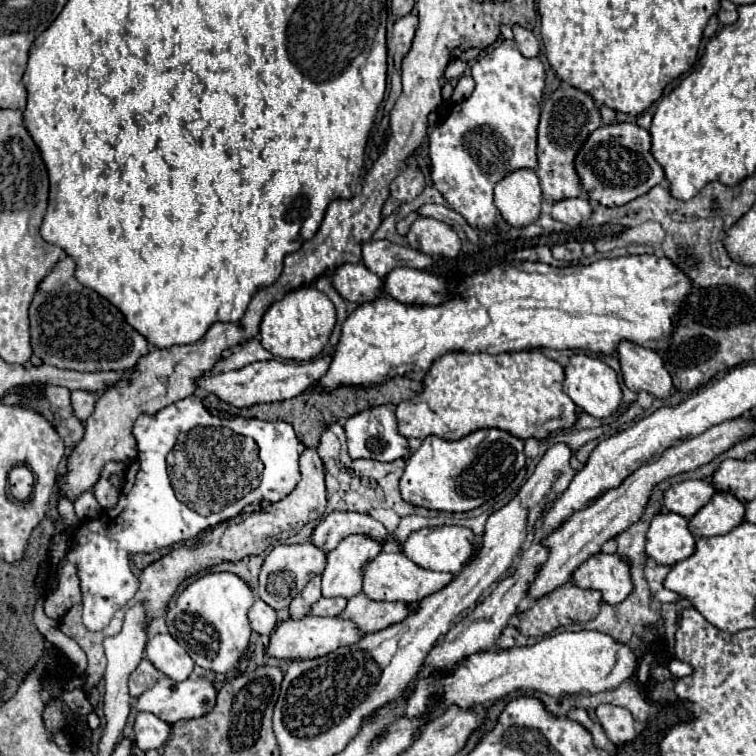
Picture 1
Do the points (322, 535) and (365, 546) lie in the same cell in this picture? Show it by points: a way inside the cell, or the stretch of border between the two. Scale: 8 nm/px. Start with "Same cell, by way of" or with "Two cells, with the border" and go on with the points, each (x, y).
Two cells, with the border (327, 554), (333, 551), (338, 546), (338, 543), (348, 535), (369, 535), (374, 539), (378, 539), (378, 541), (384, 542)

